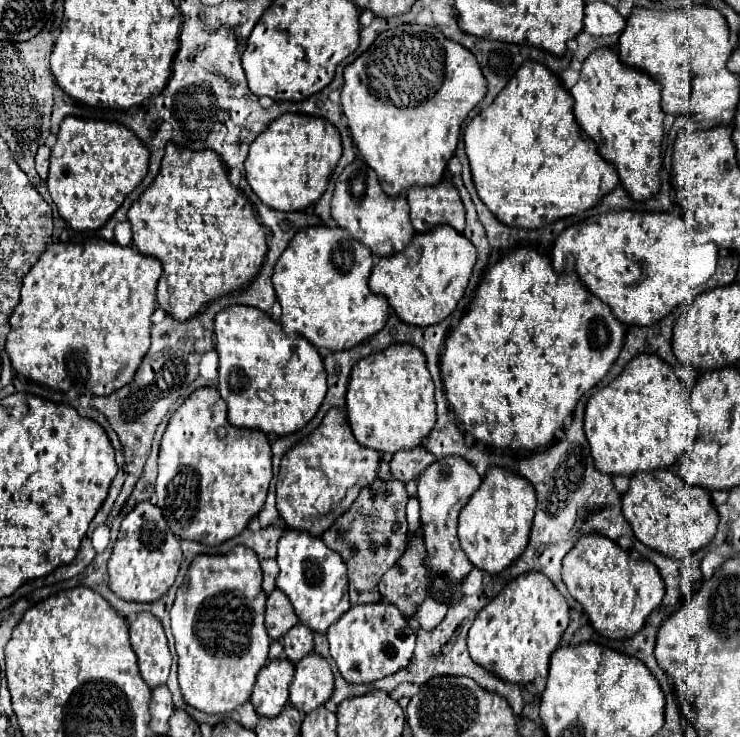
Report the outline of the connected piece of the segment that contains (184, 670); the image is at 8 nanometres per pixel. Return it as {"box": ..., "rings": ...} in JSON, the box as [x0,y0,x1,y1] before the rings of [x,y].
{"box":[171,547,269,715],"rings":[[[235,547],[229,555],[199,555],[193,559],[185,583],[177,591],[171,609],[171,631],[179,655],[179,685],[187,705],[209,713],[223,715],[249,701],[255,677],[267,663],[269,637],[263,625],[267,595],[261,589],[261,565],[249,547]]]}

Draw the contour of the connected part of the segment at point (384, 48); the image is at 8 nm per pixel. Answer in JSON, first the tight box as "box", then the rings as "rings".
{"box":[341,25,487,197],"rings":[[[399,25],[377,35],[373,45],[349,67],[345,67],[345,83],[341,87],[341,107],[349,123],[349,131],[363,161],[377,173],[383,191],[389,197],[403,195],[413,185],[435,185],[441,181],[449,159],[457,147],[461,123],[473,107],[477,107],[487,91],[485,77],[477,67],[473,53],[453,43],[427,25]]]}

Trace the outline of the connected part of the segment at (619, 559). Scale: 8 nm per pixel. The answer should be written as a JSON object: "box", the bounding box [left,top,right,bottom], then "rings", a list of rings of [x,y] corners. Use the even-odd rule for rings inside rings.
{"box":[563,535,665,639],"rings":[[[585,535],[563,559],[563,583],[577,603],[581,603],[593,629],[607,639],[629,639],[645,625],[653,609],[659,607],[665,585],[653,563],[633,559],[615,541],[601,535]]]}

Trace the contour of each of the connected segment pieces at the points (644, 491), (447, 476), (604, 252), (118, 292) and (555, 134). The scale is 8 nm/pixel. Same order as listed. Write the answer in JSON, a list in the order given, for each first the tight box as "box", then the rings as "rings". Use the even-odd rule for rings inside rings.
[{"box":[623,469,719,559],"rings":[[[669,469],[637,473],[631,477],[629,491],[623,495],[623,517],[643,545],[673,559],[685,559],[707,547],[713,541],[719,523],[709,491],[689,487],[681,475],[675,475]]]},{"box":[419,457,481,601],"rings":[[[445,457],[435,461],[419,479],[419,505],[421,505],[421,535],[423,535],[423,543],[425,543],[425,557],[423,557],[423,565],[429,571],[429,581],[427,581],[427,591],[433,599],[437,601],[445,601],[443,593],[435,589],[433,579],[435,577],[445,577],[447,579],[447,589],[453,591],[459,583],[465,581],[465,577],[469,575],[469,571],[473,569],[473,563],[467,559],[465,551],[459,545],[459,537],[457,537],[457,517],[459,511],[467,505],[467,501],[471,499],[471,495],[479,489],[481,485],[481,477],[477,475],[475,467],[471,463],[467,463],[463,457]]]},{"box":[551,211,717,325],"rings":[[[609,211],[593,221],[585,221],[565,229],[551,253],[551,263],[555,271],[563,273],[567,265],[567,257],[575,259],[577,277],[589,287],[589,291],[599,297],[605,305],[611,307],[613,315],[623,325],[653,325],[667,317],[677,305],[691,304],[694,299],[705,291],[699,291],[703,283],[713,275],[717,265],[717,245],[703,243],[701,247],[693,241],[685,243],[685,221],[671,213],[639,213],[639,211]]]},{"box":[5,239,161,393],"rings":[[[105,239],[83,245],[51,243],[25,275],[19,305],[13,309],[9,319],[11,331],[7,335],[5,351],[13,369],[25,379],[43,383],[57,391],[69,391],[73,387],[77,393],[115,393],[133,379],[149,349],[151,315],[157,307],[155,287],[161,271],[157,259],[145,257],[133,247],[121,247]]]},{"box":[465,61,619,229],"rings":[[[525,61],[487,109],[465,129],[465,153],[479,199],[501,223],[541,229],[557,219],[581,215],[611,193],[619,175],[601,159],[573,117],[573,97],[541,63]]]}]

